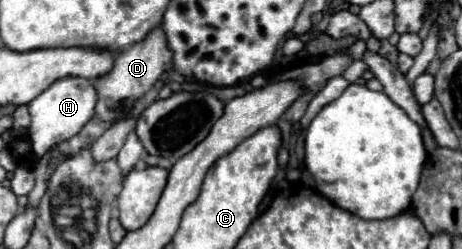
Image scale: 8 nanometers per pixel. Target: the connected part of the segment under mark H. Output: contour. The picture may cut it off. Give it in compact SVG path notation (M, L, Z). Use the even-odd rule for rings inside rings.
M65 77L55 81L47 91L43 91L39 97L35 97L29 103L31 113L31 125L29 125L29 139L31 139L31 151L35 159L41 159L51 147L55 147L61 141L71 139L81 131L81 127L93 117L97 103L97 91L89 79L81 77Z

